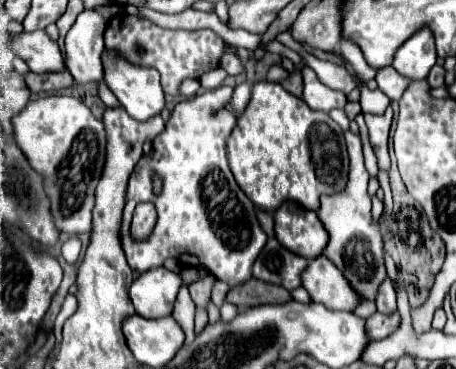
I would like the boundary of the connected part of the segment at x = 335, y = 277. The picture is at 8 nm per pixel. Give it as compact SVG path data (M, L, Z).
M326 256L314 258L308 264L308 270L304 272L304 288L314 302L324 304L328 310L354 312L362 304L360 294Z

